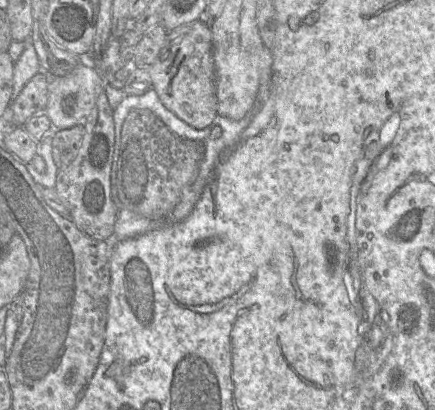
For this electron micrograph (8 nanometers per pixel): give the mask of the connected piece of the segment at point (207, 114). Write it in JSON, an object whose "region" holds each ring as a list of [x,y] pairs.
{"region":[[[200,19],[172,31],[168,31],[164,46],[158,57],[154,63],[148,67],[152,80],[152,88],[158,94],[162,104],[179,119],[198,130],[208,127],[218,115],[210,21],[212,20]]]}

